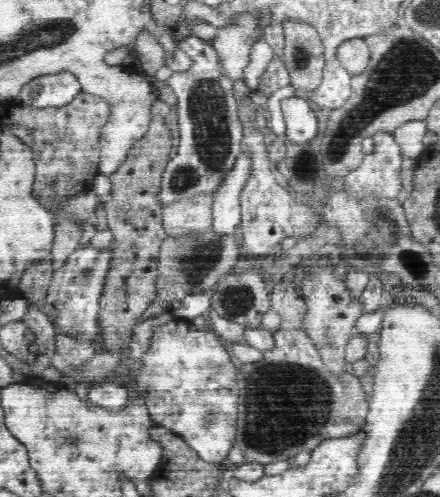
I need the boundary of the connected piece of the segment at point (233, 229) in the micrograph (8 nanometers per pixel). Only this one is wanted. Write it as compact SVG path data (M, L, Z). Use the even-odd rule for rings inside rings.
M243 150L233 169L216 189L213 196L212 228L220 234L237 233L241 220L240 192L250 178L250 155Z

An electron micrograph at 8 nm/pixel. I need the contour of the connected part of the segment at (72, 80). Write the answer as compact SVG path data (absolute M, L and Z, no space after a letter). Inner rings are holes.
M69 70L38 76L25 84L17 100L34 108L61 107L81 92L77 77Z

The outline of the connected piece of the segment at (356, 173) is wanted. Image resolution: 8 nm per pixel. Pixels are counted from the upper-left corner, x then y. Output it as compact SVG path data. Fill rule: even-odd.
M380 131L371 136L374 141L373 152L362 158L358 168L344 175L342 188L352 197L376 196L380 198L397 198L401 189L401 164L402 157L400 145L392 133Z

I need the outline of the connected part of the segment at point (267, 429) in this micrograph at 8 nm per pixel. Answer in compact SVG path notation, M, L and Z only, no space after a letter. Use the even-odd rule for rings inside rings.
M281 282L270 294L271 309L280 313L282 324L274 333L274 345L263 351L263 357L253 363L246 363L237 374L238 418L235 443L227 453L227 459L235 465L255 462L261 465L279 460L292 460L302 451L311 451L330 437L345 437L362 430L369 412L368 397L360 379L350 373L333 373L326 368L315 346L302 329L304 310L307 309L298 292L290 283Z

